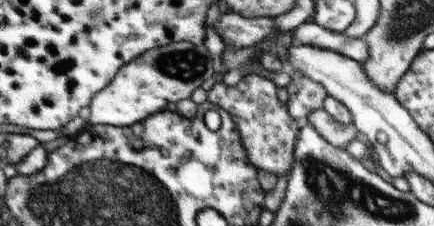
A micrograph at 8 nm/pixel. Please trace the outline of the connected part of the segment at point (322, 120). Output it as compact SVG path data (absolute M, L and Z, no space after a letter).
M319 109L311 111L307 115L309 123L315 126L319 134L332 145L345 148L352 140L356 140L358 129L354 123L344 125L336 121L326 110Z

